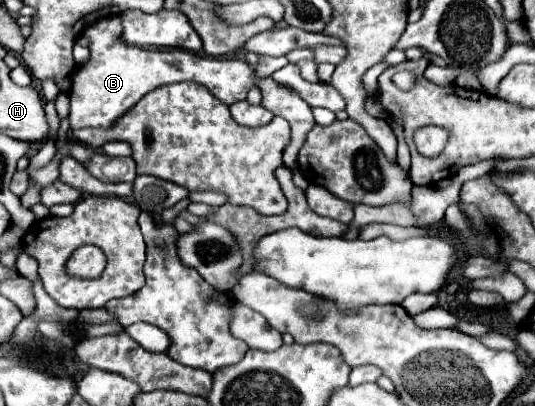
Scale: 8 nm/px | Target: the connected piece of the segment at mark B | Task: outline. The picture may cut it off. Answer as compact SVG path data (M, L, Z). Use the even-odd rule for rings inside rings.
M104 18L90 28L84 30L90 38L90 60L74 78L70 90L70 128L86 128L86 126L112 126L116 118L120 118L128 108L132 108L144 94L150 90L192 80L204 84L218 100L224 104L234 104L238 100L246 100L246 94L258 86L260 78L252 70L250 64L242 60L216 60L216 58L202 58L198 54L186 50L146 50L140 46L126 44L120 38L120 18Z

